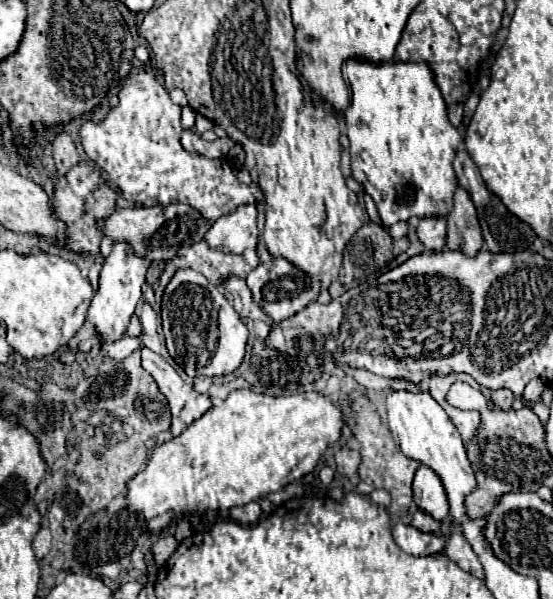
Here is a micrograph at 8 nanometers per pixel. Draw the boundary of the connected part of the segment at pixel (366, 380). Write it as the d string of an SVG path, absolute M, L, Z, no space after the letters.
M357 368L355 380L361 386L371 388L371 390L409 390L409 392L421 392L423 390L419 384L411 384L407 380L401 380L401 378L383 378L383 376L371 374L367 370L359 370L359 368Z

